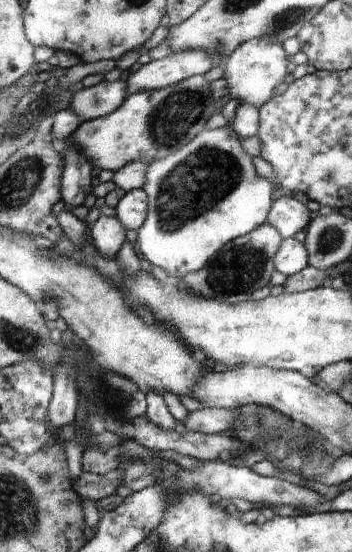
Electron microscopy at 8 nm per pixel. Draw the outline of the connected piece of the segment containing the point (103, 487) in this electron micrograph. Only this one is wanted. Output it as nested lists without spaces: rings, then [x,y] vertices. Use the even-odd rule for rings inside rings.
[[[122,467],[115,472],[103,475],[83,471],[72,482],[72,486],[81,499],[96,502],[115,493],[117,487],[122,483],[122,473]]]

